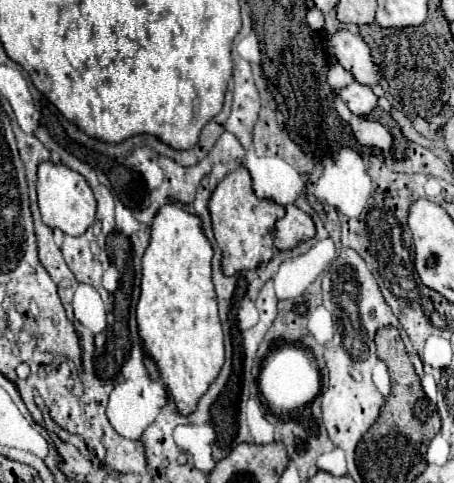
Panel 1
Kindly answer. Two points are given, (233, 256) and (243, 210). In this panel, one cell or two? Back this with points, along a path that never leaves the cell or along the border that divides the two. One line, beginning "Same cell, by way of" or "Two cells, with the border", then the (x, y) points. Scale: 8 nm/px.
Same cell, by way of (238, 233)

